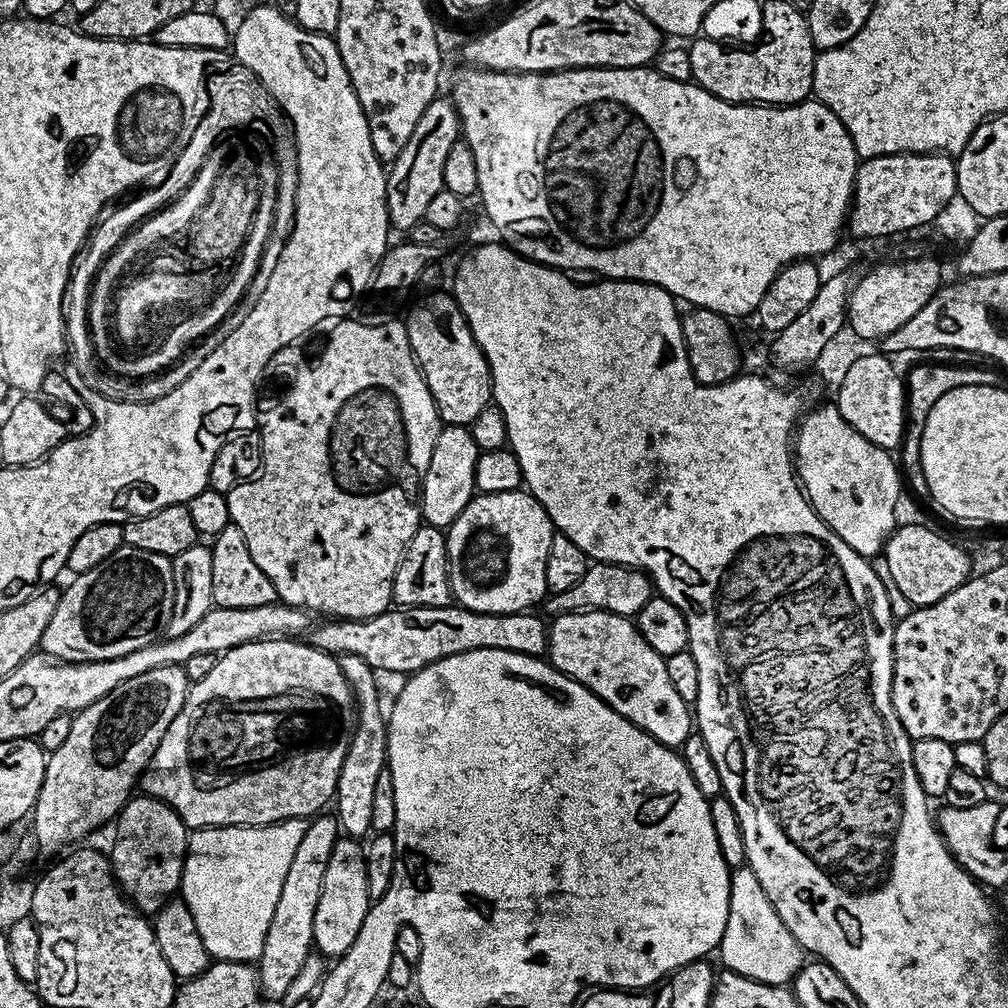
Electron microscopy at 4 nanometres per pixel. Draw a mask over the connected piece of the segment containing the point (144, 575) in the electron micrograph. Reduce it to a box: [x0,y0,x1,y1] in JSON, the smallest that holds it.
[40,546,176,664]

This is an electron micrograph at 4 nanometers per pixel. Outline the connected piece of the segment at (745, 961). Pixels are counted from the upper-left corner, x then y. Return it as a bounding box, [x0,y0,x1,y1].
[719,866,806,986]

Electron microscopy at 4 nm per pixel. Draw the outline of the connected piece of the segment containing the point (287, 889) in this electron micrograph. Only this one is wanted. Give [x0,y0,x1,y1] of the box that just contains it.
[258,814,342,1001]

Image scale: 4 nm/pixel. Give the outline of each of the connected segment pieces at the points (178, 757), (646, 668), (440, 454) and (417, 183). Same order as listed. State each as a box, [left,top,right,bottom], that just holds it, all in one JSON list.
[[138,638,354,830],[547,612,694,749],[422,424,480,530],[386,99,461,230]]

